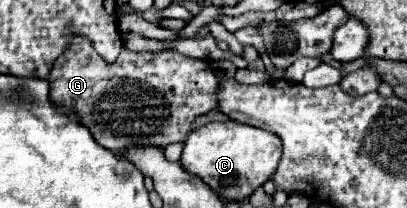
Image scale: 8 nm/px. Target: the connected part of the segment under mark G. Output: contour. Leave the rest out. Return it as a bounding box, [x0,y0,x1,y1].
[48,40,220,154]

